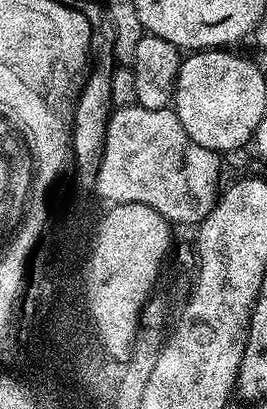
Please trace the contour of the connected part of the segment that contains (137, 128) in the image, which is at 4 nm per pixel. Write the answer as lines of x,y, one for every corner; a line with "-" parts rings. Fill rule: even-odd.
139,104
129,108
116,108
111,113
105,130
104,152
101,154
97,172
95,195
109,200
109,205
141,203
156,210
173,225
192,224
198,226
208,215
218,199
221,157
206,146
198,146
182,126
178,114
171,107
146,110

